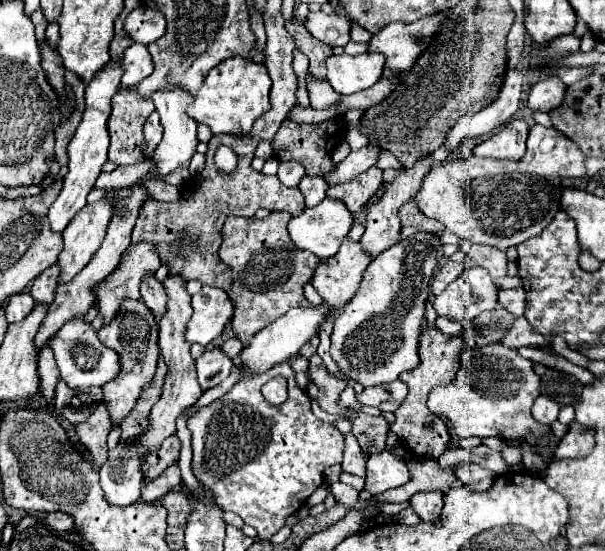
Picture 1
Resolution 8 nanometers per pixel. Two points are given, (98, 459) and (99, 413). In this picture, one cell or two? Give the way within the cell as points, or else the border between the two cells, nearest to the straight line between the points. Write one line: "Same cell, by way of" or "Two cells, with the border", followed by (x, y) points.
Same cell, by way of (96, 436)

